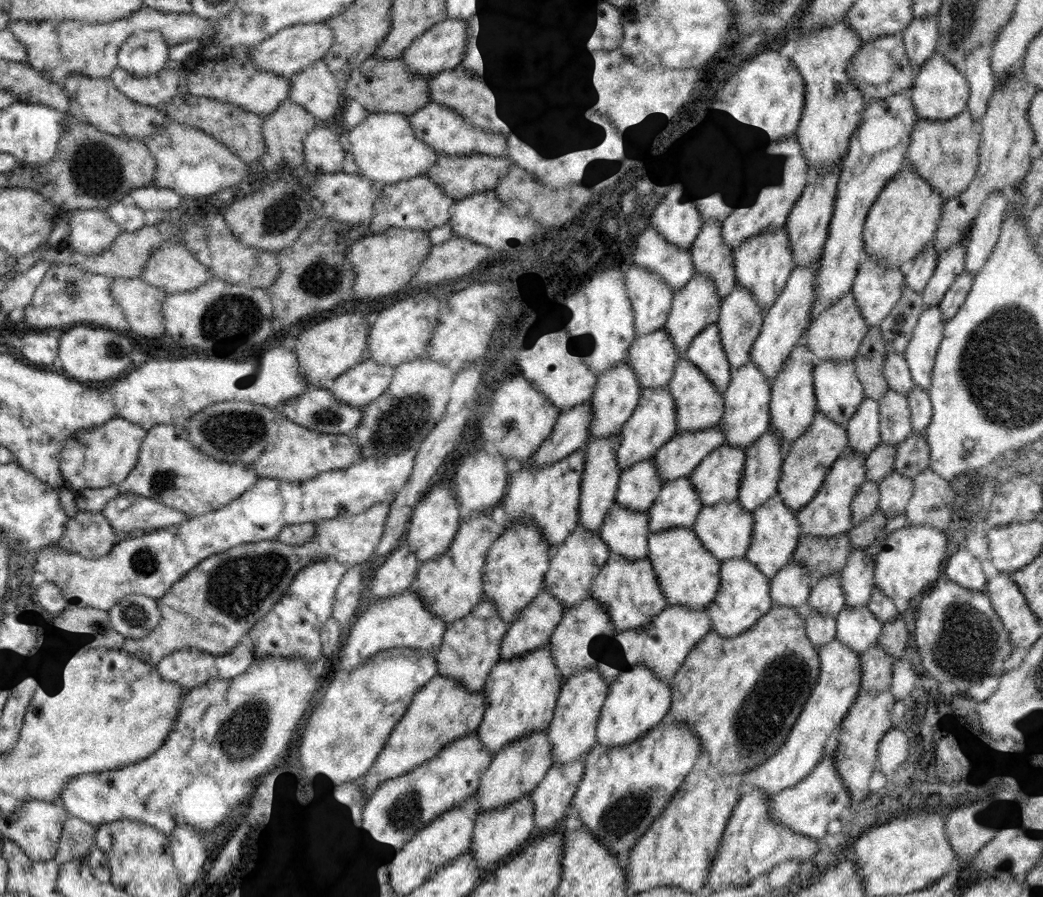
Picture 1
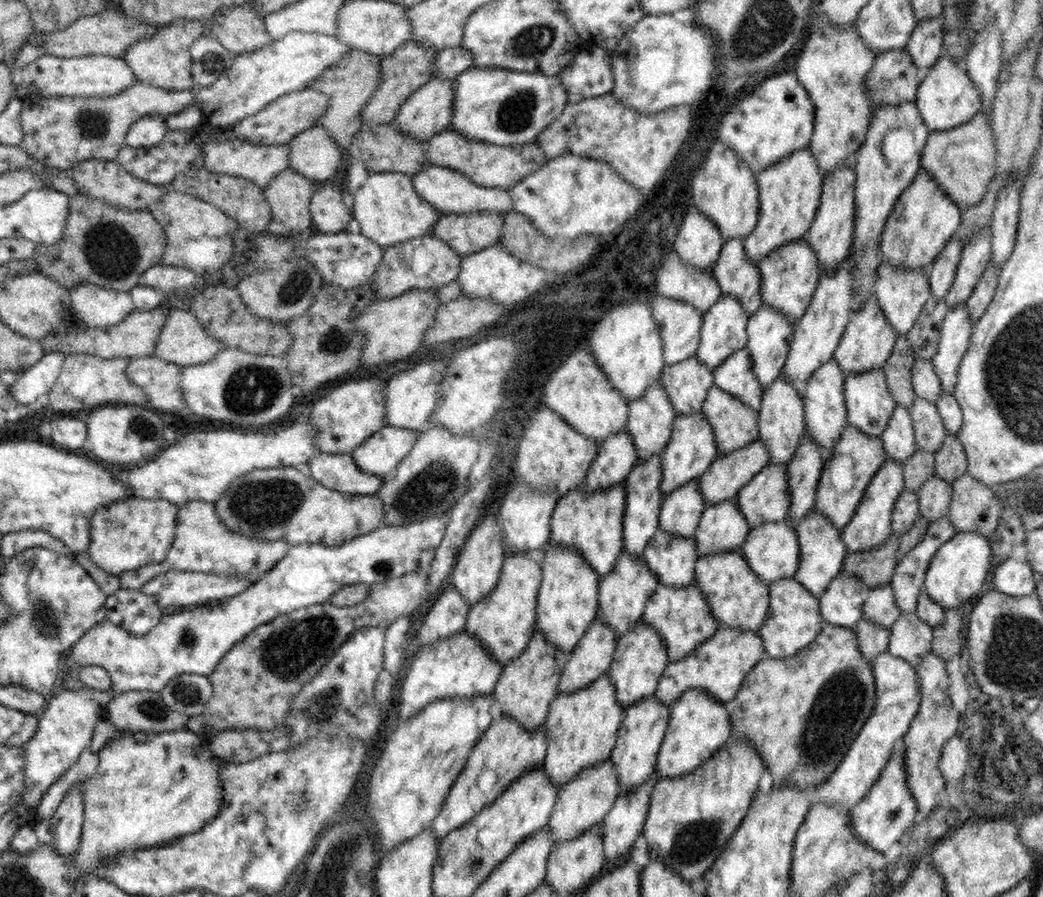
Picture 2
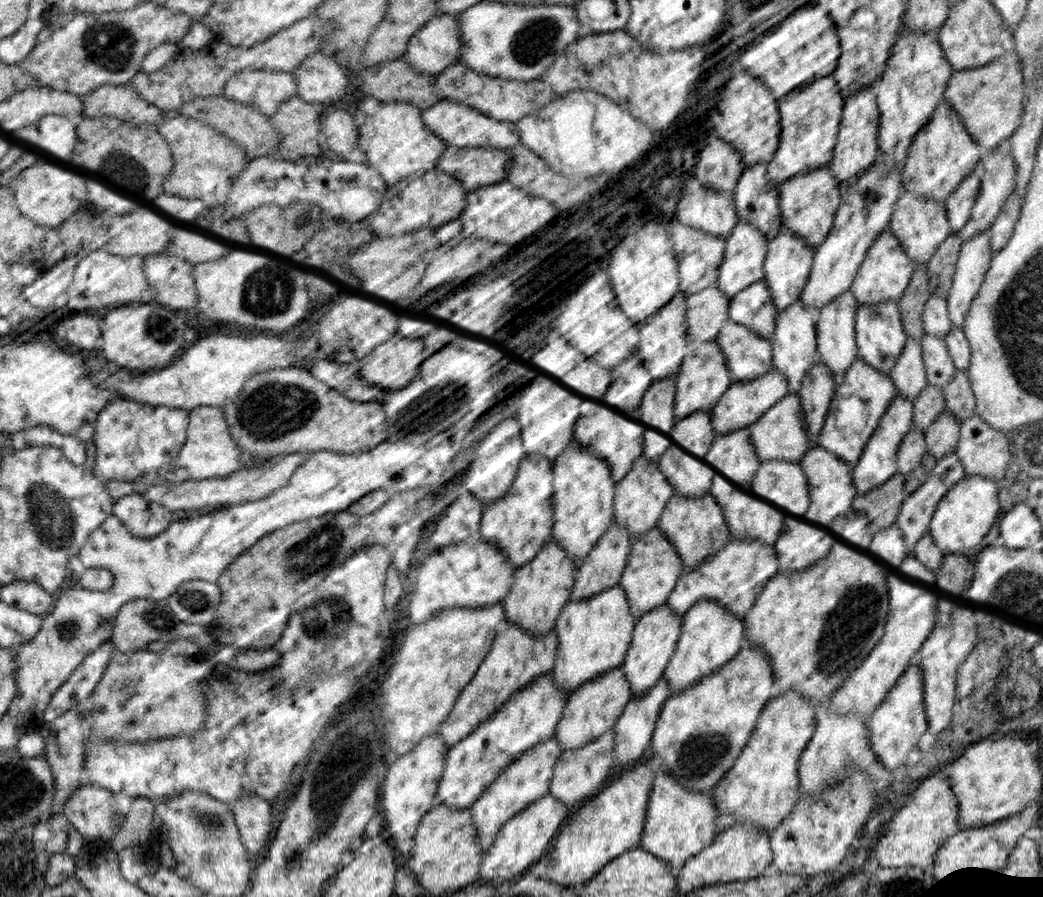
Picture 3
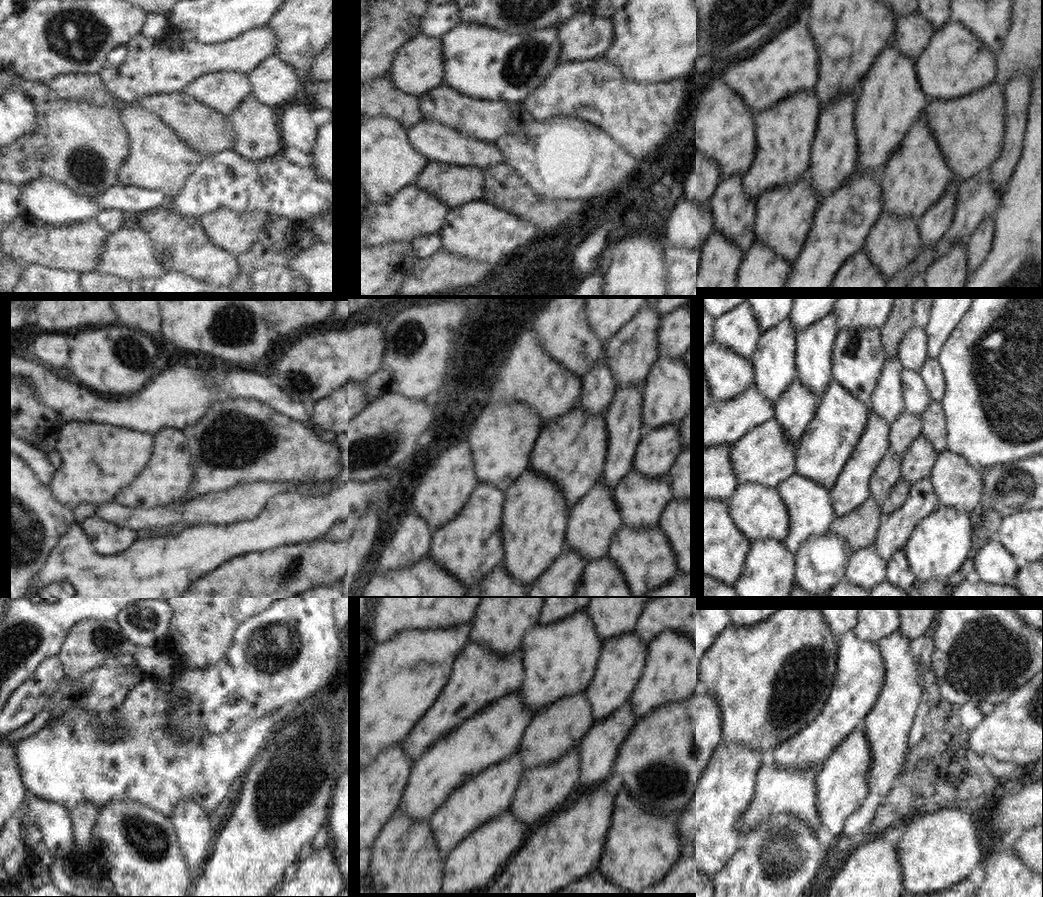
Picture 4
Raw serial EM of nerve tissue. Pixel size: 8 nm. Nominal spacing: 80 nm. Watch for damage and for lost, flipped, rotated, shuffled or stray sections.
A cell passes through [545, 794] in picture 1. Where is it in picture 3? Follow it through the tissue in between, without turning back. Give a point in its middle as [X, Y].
[634, 731]

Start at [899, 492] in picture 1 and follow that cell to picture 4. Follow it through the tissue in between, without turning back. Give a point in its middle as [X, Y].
[917, 463]

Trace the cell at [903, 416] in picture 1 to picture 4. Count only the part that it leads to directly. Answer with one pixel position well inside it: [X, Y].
[916, 398]

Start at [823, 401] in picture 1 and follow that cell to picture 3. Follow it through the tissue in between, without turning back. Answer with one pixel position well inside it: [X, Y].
[882, 339]

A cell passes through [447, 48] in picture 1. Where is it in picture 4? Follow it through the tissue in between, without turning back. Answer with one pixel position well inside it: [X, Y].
[418, 67]

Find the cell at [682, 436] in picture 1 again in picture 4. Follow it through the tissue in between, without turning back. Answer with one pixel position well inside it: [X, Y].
[723, 423]

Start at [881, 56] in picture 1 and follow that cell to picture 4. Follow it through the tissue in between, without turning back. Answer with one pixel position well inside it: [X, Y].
[914, 33]

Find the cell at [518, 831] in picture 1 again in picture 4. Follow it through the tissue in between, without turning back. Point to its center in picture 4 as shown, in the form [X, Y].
[542, 791]

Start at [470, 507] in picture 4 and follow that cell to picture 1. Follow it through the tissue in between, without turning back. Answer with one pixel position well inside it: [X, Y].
[451, 587]

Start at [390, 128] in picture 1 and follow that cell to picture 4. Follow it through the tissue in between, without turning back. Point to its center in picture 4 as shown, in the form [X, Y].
[377, 155]

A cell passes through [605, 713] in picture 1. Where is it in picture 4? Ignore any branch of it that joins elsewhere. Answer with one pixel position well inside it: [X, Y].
[676, 668]

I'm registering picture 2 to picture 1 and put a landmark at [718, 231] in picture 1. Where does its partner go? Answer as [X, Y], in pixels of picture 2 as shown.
[733, 261]

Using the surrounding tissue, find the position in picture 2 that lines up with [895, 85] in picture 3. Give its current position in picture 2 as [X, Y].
[876, 145]

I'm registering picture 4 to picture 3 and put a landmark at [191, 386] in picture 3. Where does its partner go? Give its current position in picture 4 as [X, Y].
[158, 409]

